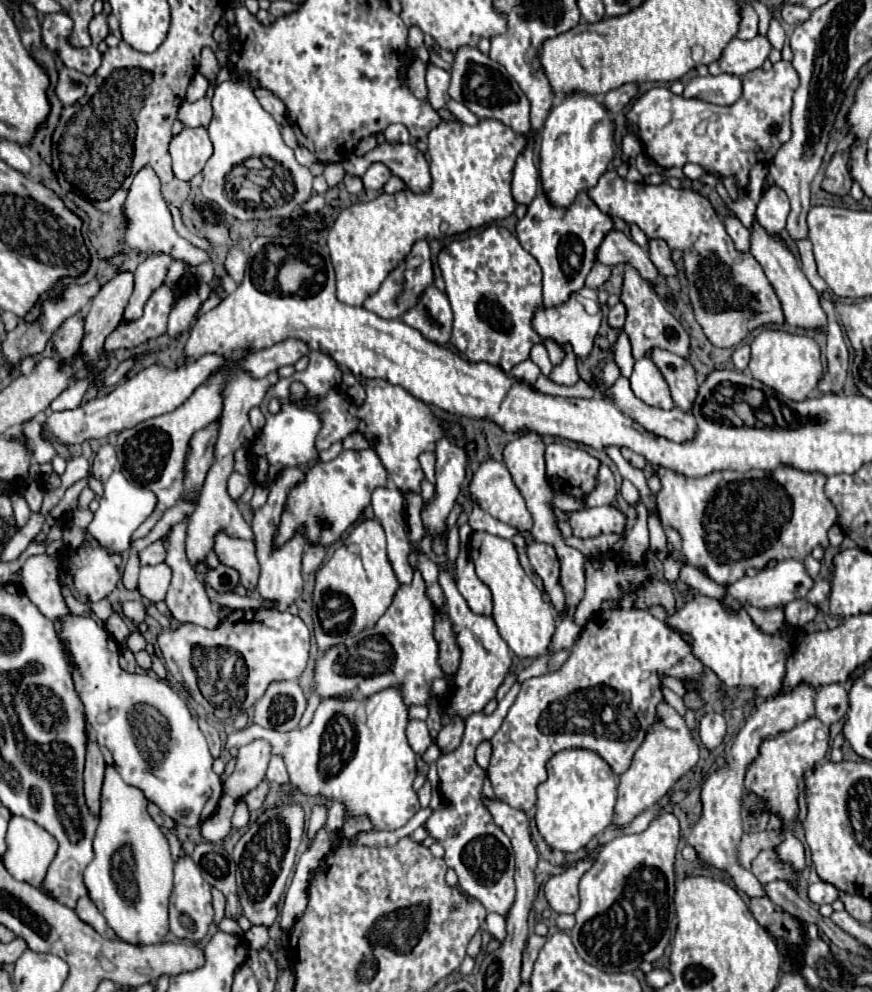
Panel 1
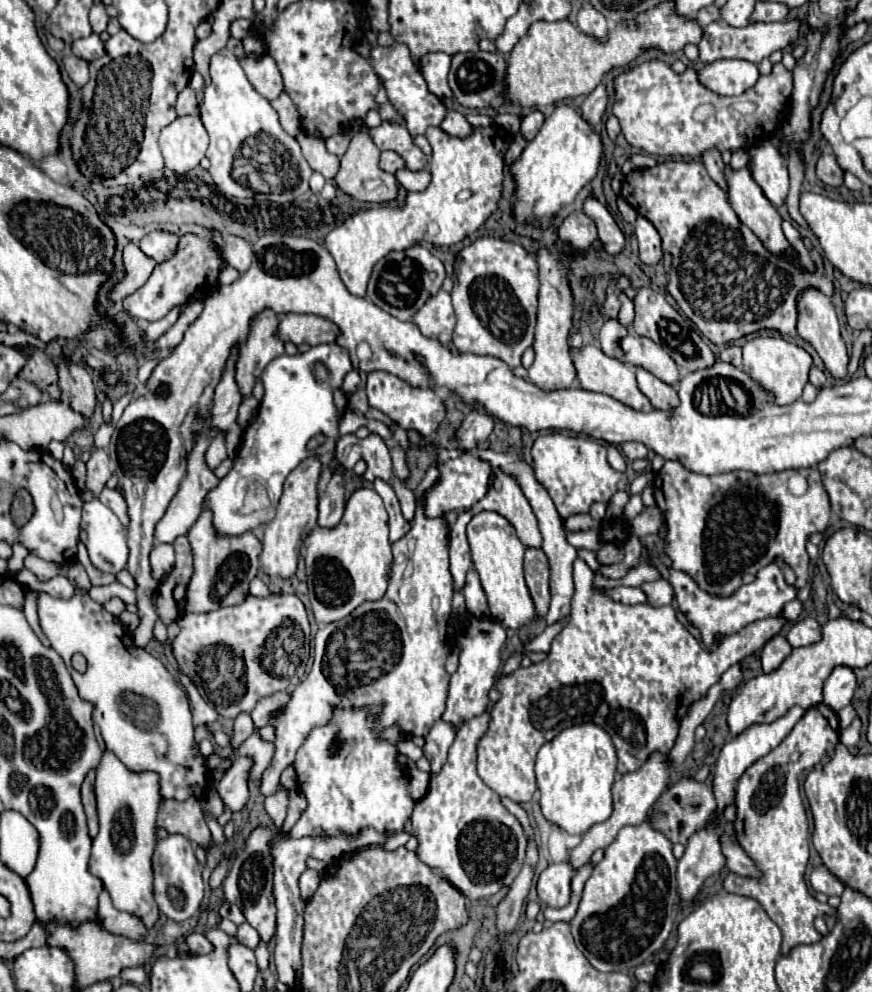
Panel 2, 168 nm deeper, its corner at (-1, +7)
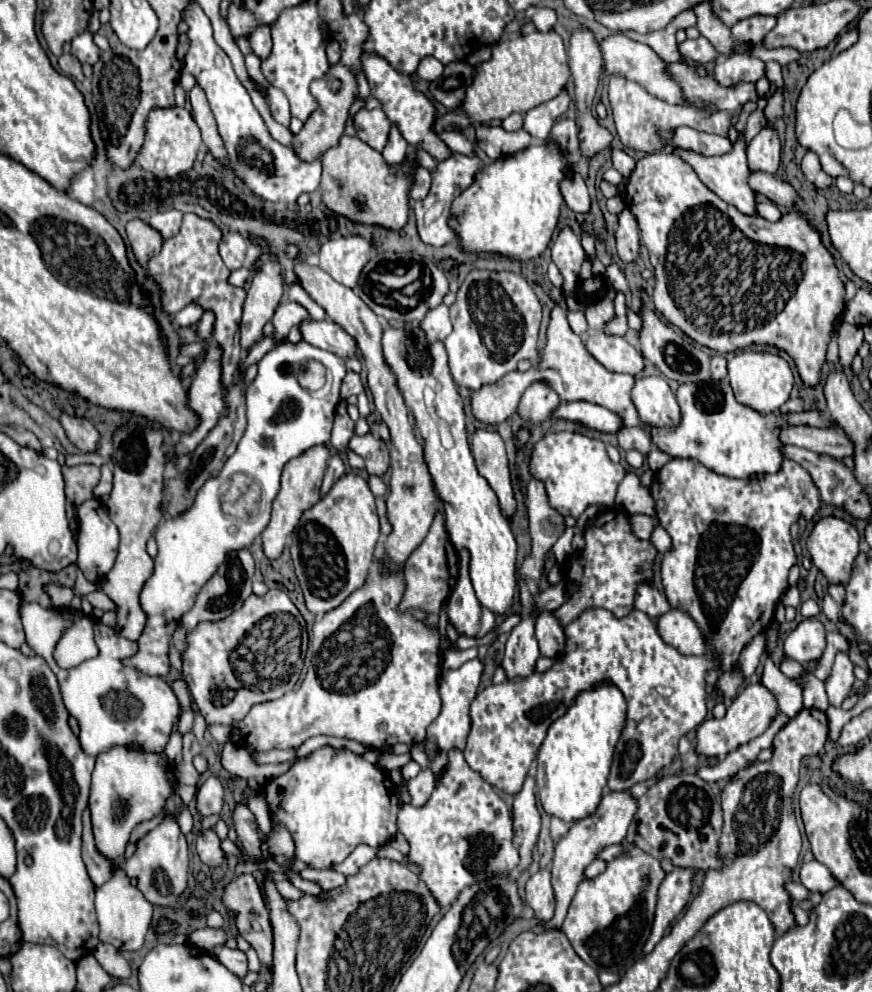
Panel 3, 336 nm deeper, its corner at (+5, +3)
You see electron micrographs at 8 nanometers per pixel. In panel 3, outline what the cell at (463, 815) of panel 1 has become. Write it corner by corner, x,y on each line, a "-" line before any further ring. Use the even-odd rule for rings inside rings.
460,750
450,752
448,766
436,780
436,788
426,806
416,808
412,804
402,804
398,814
398,832
402,832
410,844
410,854
406,860
420,866
420,880
428,886
442,908
448,908
466,886
494,874
508,874
518,866
518,850
512,844
514,830
510,810
494,788
466,764

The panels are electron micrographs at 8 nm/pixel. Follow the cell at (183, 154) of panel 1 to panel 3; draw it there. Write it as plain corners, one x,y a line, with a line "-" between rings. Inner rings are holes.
176,104
170,108
156,106
156,110
152,110
152,114
148,114
146,138
144,138
144,146
140,148
140,154
136,154
136,162
144,170
154,172
154,164
158,160
162,160
164,162
162,176
176,176
176,174
192,168
200,144
202,144
200,128
196,126
196,122
192,120
192,114
186,108
176,106

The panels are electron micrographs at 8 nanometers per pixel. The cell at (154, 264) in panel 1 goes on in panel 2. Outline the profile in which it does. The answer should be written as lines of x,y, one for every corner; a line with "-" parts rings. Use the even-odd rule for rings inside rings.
152,232
140,240
140,250
144,254
150,254
154,262
164,262
166,258
174,256
174,250
178,248
178,236
166,234
166,232

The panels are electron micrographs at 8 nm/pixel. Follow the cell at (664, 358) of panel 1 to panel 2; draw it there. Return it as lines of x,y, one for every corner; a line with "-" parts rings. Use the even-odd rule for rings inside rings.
626,336
620,342
626,362
632,366
642,366
650,370
654,376
662,378
662,382
674,386
680,382
680,370
676,362
658,346
656,342
650,342
650,338
642,336

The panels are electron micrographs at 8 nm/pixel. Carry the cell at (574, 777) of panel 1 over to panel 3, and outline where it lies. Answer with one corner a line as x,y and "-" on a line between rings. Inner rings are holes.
600,682
592,690
580,692
568,712
548,728
548,734
538,752
538,798
542,808
560,820
576,822
590,816
606,788
616,742
626,726
626,700
622,692

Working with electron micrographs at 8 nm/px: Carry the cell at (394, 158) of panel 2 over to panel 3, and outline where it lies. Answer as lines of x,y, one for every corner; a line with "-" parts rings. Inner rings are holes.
392,124
390,128
390,136
388,136
388,144
384,146
382,150
382,156
388,164
402,164
404,156
406,156
406,150
408,150
408,142
402,138
400,130

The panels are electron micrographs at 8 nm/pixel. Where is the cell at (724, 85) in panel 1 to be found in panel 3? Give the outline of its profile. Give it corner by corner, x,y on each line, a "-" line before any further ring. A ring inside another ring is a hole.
734,52
730,58
716,62
714,78
722,86
730,86
736,82
756,82
766,74
766,64
760,58
750,54

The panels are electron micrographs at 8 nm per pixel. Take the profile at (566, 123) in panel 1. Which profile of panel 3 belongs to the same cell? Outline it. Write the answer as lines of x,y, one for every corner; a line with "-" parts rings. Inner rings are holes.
544,142
542,146
536,148
528,146
526,150
514,156
506,156
502,160
498,158
490,166
484,166
476,174
472,186
468,186
468,190
456,196
450,206
448,224
456,232
462,250
476,254
498,254
518,262
526,262
540,256
548,248
550,238
558,224
560,206
564,202
560,194
560,182
566,176
566,170
568,170
568,160
564,152
552,142

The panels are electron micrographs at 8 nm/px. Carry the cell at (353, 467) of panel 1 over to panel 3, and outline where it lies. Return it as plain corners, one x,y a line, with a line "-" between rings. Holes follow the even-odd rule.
370,432
364,436
354,436
350,440
350,450
364,458
368,474
382,476
389,468
390,457
386,444

